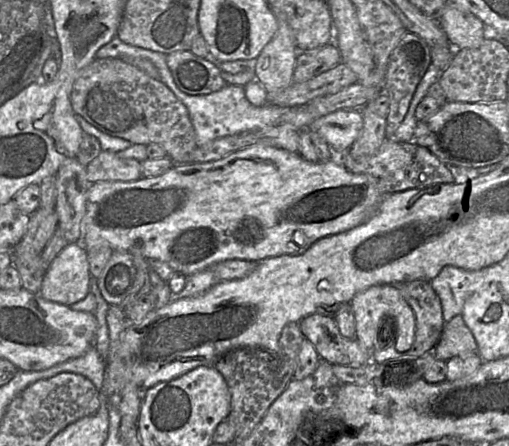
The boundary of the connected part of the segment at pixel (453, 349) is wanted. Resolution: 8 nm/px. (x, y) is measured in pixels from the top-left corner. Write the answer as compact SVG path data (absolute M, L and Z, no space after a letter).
M461 316L444 324L439 341L433 350L436 359L448 361L455 356L478 353L476 340Z

